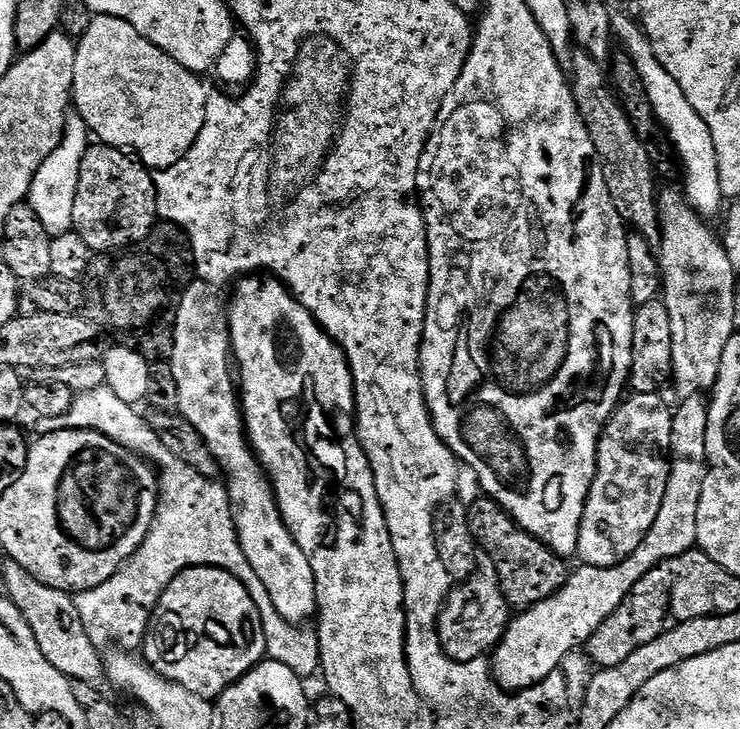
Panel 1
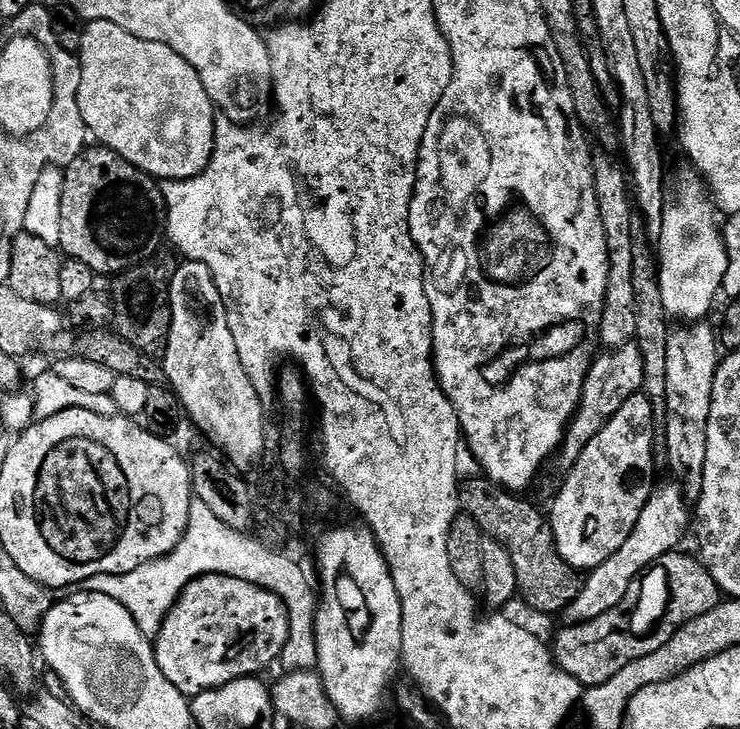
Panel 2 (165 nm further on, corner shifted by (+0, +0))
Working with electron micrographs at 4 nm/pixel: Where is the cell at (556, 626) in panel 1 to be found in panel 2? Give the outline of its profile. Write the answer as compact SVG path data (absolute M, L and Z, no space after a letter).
M676 482L671 483L653 489L651 498L642 508L642 513L638 516L630 537L626 538L626 542L606 562L600 563L598 567L589 571L580 587L578 598L564 611L564 616L569 619L567 620L569 623L577 624L593 620L599 614L613 609L626 596L630 582L636 576L657 558L679 547L681 540L689 531L692 514L689 505L688 508L686 506L687 499L681 485Z

